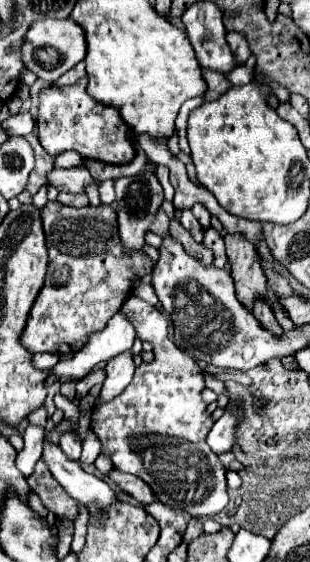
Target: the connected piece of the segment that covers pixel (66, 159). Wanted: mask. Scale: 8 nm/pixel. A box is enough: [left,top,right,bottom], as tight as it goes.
[55,152,83,168]

